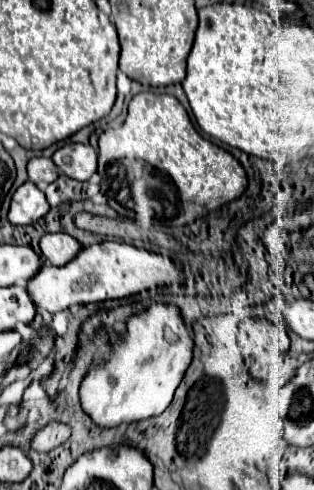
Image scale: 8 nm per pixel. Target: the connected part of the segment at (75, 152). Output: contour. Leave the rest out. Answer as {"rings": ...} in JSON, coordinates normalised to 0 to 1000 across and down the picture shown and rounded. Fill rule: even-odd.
{"rings":[[[210,292],[172,312],[166,324],[204,357],[242,369],[274,369],[306,349],[306,308],[287,296]]]}

